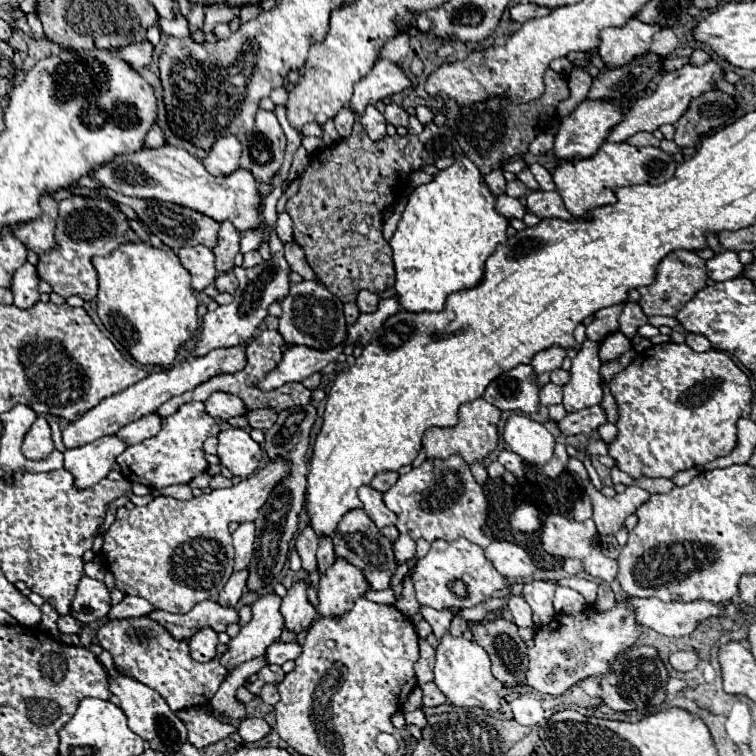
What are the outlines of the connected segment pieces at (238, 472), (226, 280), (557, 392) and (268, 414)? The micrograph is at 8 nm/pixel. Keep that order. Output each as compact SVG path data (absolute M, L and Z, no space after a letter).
M226 428L218 434L218 458L234 476L248 478L262 458L260 446L244 428Z
M232 272L218 274L214 284L216 284L216 288L218 288L220 292L230 292L230 294L234 294L234 292L236 292L236 288L238 288L238 284L236 284L236 276L234 276Z
M550 382L540 390L540 404L552 406L552 404L560 404L560 402L562 402L562 386L556 386Z
M268 408L268 410L252 410L252 412L248 412L248 420L250 420L252 428L268 430L272 426L272 422L276 420L276 412L272 408Z

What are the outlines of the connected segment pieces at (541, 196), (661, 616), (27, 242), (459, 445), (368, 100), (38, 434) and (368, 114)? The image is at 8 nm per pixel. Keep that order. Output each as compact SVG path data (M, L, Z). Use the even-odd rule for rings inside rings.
M534 190L526 196L526 210L534 216L542 218L560 218L560 220L574 220L574 216L564 208L562 198L558 192L542 192Z
M628 598L628 608L636 612L640 626L652 628L666 636L686 636L700 622L720 616L722 606L696 600L696 602L662 602L658 598Z
M44 194L40 198L40 208L42 208L40 218L22 222L12 230L14 236L20 238L22 244L34 250L36 254L50 252L56 246L54 244L54 224L58 218L58 202L50 194Z
M484 398L462 404L458 412L458 424L452 428L428 428L422 440L422 448L426 450L428 458L448 458L452 454L460 454L468 464L472 464L474 460L484 460L498 444L496 424L500 420L500 414L502 412L494 404L488 404Z
M380 58L370 70L370 74L354 86L354 96L350 106L354 112L362 114L368 104L376 104L378 100L398 94L406 88L412 88L412 80L402 70L402 66L398 66L388 58Z
M38 416L36 422L30 426L26 438L24 438L22 452L30 460L42 460L52 450L54 450L54 444L52 444L52 438L50 438L50 426L48 426L44 416Z
M374 106L366 108L366 112L360 116L360 124L364 124L364 130L372 140L380 140L386 136L386 120Z

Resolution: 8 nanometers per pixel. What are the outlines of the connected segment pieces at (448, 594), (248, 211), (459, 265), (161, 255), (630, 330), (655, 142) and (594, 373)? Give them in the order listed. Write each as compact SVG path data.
M458 538L454 542L434 540L430 552L422 560L418 560L412 582L416 588L416 600L422 606L430 606L434 610L472 608L478 602L492 598L492 592L506 586L506 580L484 558L482 548L468 542L466 538Z
M164 144L160 148L142 148L136 154L120 154L112 162L92 170L90 176L98 182L98 186L124 196L164 200L198 210L218 222L230 220L240 232L260 226L262 206L254 176L244 168L238 168L228 176L212 176L196 156L180 146Z
M454 154L454 164L434 174L430 182L418 186L410 194L398 228L390 240L396 268L394 290L400 296L402 308L408 312L438 312L444 308L448 294L476 286L482 280L486 258L496 250L498 244L506 242L506 228L508 220L496 212L496 196L484 182L482 172L476 168L476 164L472 164L472 160L468 160L468 156Z
M128 242L120 244L110 256L106 258L92 258L92 264L98 272L98 316L106 330L112 332L112 336L134 356L140 364L158 364L168 366L180 344L184 344L198 328L198 302L194 288L190 284L190 272L180 264L180 258L176 252L168 246L152 246L150 242Z
M626 302L624 312L620 314L620 332L626 338L634 338L638 334L638 328L648 322L648 318L642 314L642 308L636 302Z
M638 132L628 142L634 146L660 146L660 140L654 138L652 132Z
M586 340L572 360L570 380L564 384L564 408L568 412L578 412L588 406L596 406L602 400L600 386L600 366L602 360L598 356L600 342Z

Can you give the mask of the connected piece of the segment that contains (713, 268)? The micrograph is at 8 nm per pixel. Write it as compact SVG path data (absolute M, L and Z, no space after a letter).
M720 252L706 264L708 276L716 282L724 282L730 278L736 278L742 272L742 264L738 260L736 252Z

